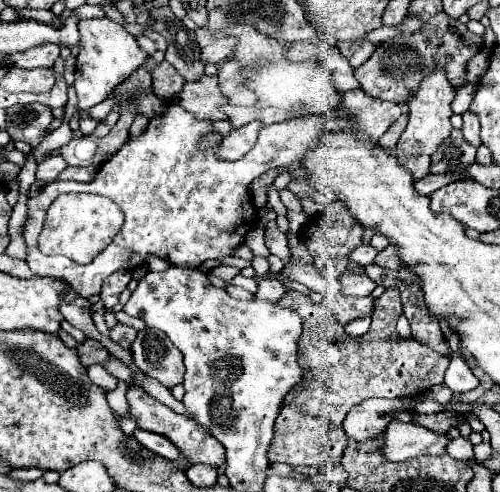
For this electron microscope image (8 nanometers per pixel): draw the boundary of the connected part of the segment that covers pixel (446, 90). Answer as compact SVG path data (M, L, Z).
M440 63L434 65L434 71L430 75L426 75L418 89L412 91L406 99L406 105L408 105L408 125L404 129L404 133L400 135L398 139L398 145L394 147L394 153L396 153L396 159L398 163L412 171L412 177L414 179L420 179L428 173L430 169L430 155L436 153L438 145L450 135L450 115L452 115L452 109L450 109L450 103L454 101L454 95L456 95L456 89L448 83L446 79L446 71Z

